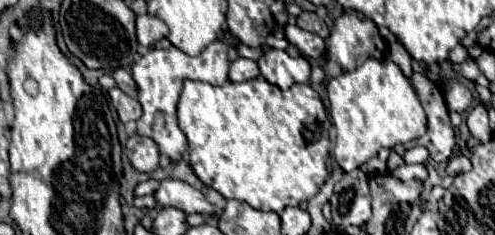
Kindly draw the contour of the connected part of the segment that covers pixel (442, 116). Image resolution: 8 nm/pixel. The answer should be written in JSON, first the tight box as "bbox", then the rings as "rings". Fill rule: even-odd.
{"bbox":[395,71,455,163],"rings":[[[415,71],[411,75],[411,83],[419,95],[419,101],[427,113],[427,133],[411,143],[405,143],[405,145],[397,145],[395,151],[399,155],[403,155],[409,147],[415,147],[415,145],[423,145],[429,149],[431,157],[437,161],[437,163],[443,163],[451,157],[453,153],[453,147],[455,147],[455,131],[451,127],[451,121],[449,121],[449,113],[447,113],[447,105],[445,105],[445,97],[443,97],[443,91],[437,83],[433,83],[425,73],[419,73]]]}

